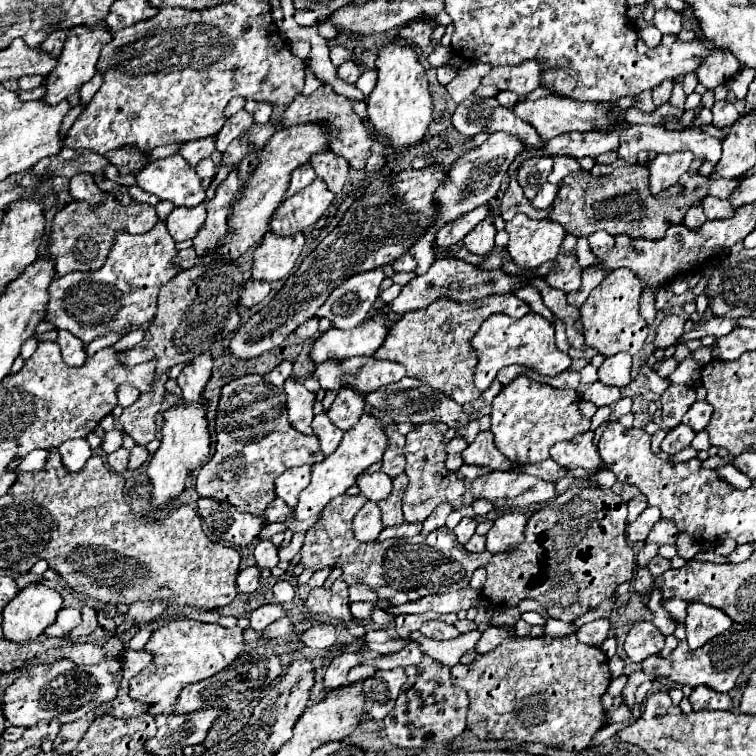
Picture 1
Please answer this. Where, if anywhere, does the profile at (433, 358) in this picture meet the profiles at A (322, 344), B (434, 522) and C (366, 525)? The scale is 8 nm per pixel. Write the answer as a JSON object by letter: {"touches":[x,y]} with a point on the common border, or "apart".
{"A":{"touches":[383,340]},"B":"apart","C":"apart"}

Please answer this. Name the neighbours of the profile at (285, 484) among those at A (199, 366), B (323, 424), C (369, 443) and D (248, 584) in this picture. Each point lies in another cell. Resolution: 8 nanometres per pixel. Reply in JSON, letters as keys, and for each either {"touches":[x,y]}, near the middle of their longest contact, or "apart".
{"A":"apart","B":"apart","C":{"touches":[305,487]},"D":"apart"}

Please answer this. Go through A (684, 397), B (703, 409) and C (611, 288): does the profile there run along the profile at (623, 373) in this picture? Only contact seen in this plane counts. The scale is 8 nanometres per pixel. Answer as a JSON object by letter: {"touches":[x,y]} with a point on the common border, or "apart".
{"A":"apart","B":"apart","C":{"touches":[620,352]}}

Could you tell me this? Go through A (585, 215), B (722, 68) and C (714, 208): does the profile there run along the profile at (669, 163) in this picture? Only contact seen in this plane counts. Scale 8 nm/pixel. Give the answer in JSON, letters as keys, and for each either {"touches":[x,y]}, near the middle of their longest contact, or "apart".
{"A":{"touches":[662,188]},"B":"apart","C":"apart"}

